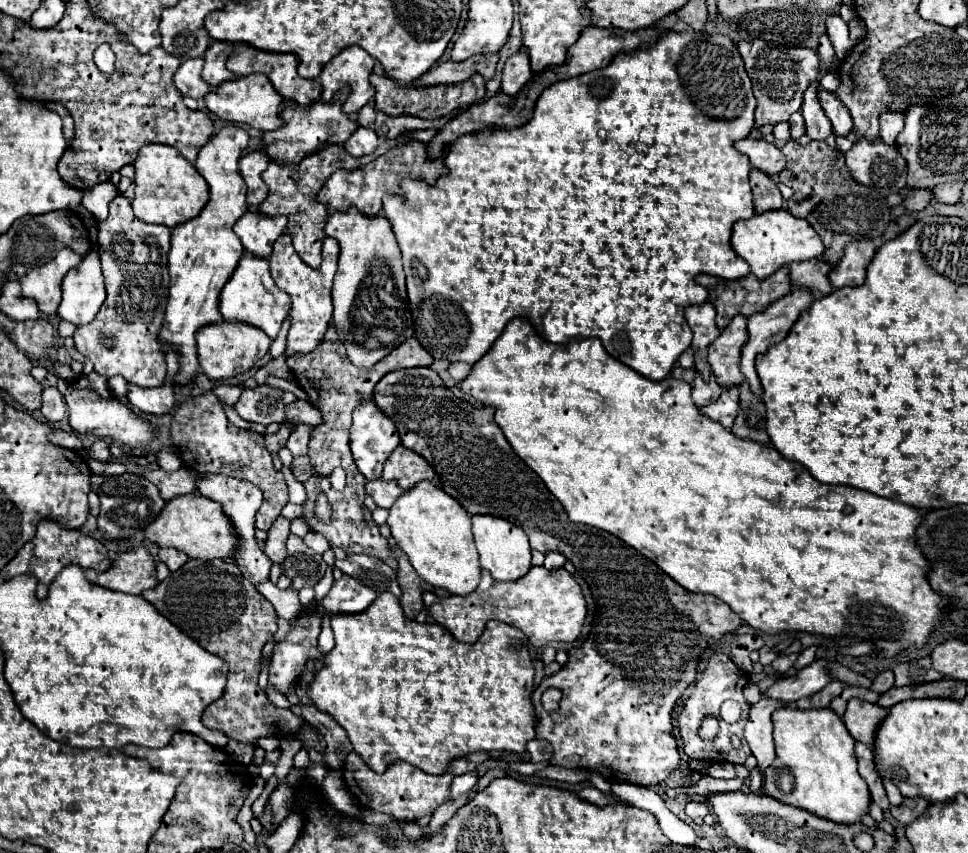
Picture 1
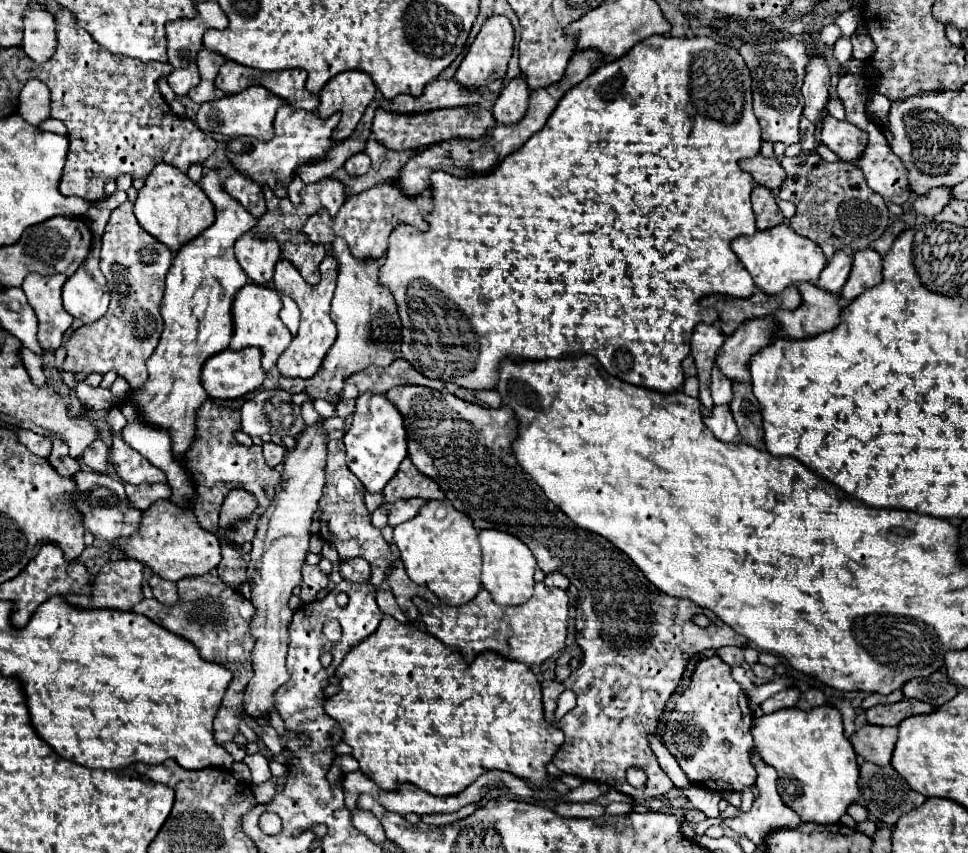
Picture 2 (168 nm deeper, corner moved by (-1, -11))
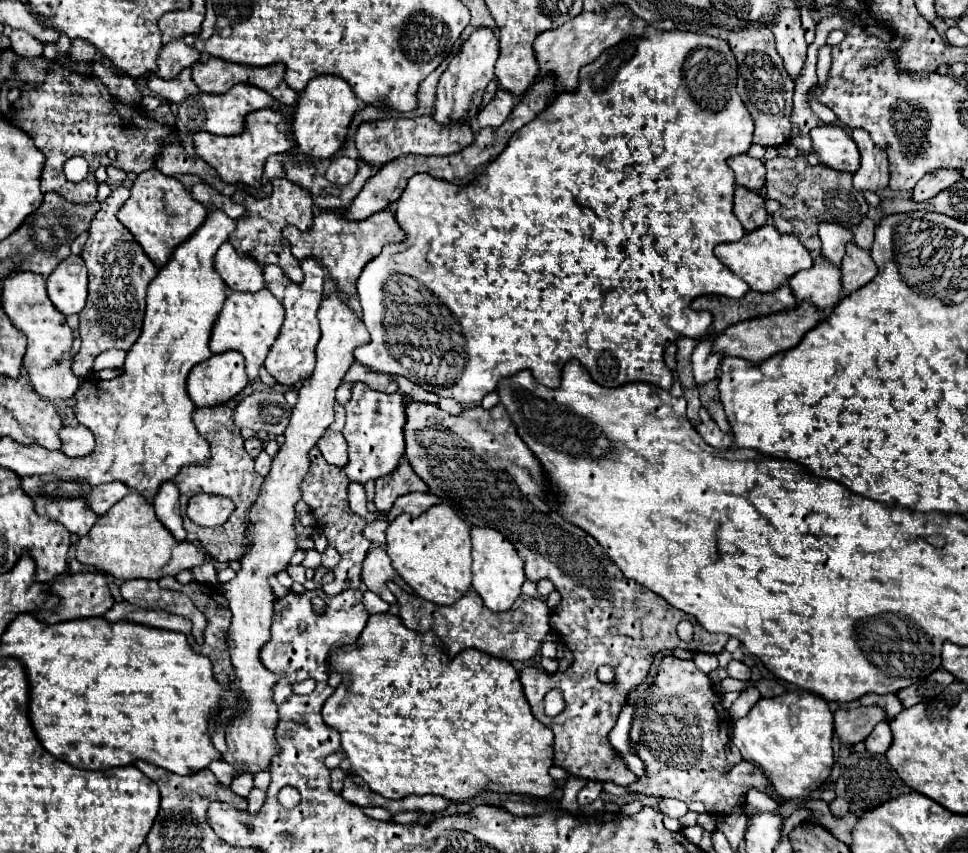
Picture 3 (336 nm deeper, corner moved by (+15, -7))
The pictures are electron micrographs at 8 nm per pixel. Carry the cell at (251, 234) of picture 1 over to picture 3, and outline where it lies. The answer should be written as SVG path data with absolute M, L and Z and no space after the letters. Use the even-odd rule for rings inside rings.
M230 241L222 243L216 251L214 267L220 273L220 277L226 281L226 285L234 291L260 291L266 287L266 281L262 277L262 267L254 257L240 255Z

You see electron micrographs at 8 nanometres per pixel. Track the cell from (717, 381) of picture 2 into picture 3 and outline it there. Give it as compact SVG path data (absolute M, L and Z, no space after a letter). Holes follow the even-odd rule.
M700 341L696 351L692 353L692 371L696 385L704 385L716 377L716 369L720 365L720 355L712 351L712 341Z

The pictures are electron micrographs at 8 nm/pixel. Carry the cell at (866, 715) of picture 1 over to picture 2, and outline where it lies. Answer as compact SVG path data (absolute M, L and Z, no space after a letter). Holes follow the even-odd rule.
M866 723L862 729L854 733L852 747L866 761L884 767L892 759L896 739L898 739L898 727L878 727Z

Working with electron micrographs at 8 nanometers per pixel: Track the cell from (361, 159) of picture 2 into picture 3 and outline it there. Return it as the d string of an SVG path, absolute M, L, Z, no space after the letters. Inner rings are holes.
M340 155L340 157L334 157L334 159L330 161L330 167L328 167L328 171L326 171L326 177L328 177L332 183L336 183L336 185L346 185L346 183L350 183L352 177L356 175L356 169L358 169L358 163L356 163L354 159Z

